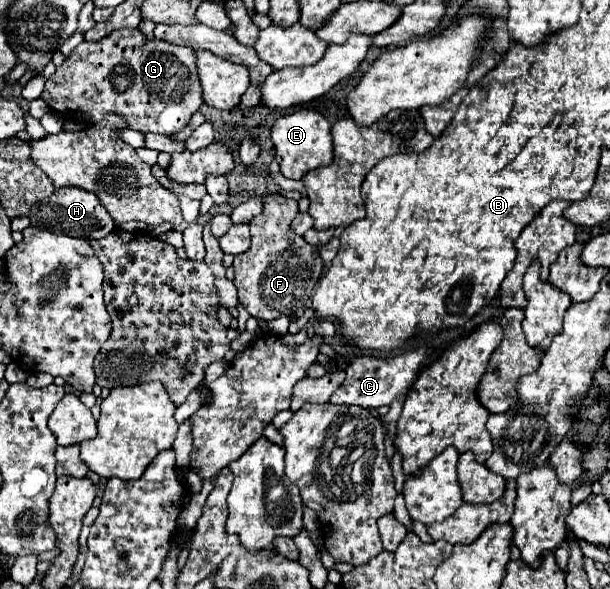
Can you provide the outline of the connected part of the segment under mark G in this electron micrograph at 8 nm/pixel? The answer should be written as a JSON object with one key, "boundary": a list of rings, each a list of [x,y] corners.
{"boundary":[[[135,27],[117,29],[101,41],[83,41],[47,79],[41,99],[57,115],[71,115],[77,121],[97,123],[107,113],[119,113],[127,119],[131,129],[161,135],[175,135],[177,131],[181,131],[189,123],[191,115],[197,113],[203,105],[195,51],[161,39],[147,39]]]}

